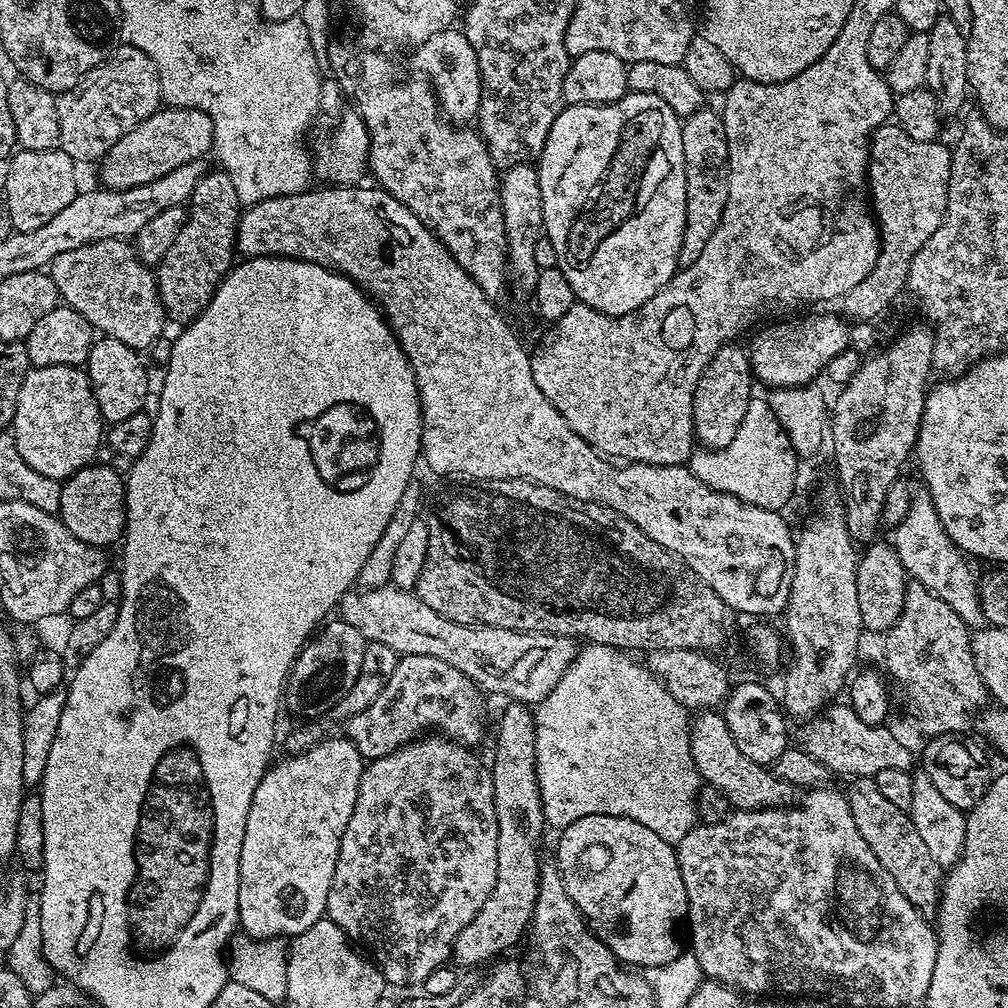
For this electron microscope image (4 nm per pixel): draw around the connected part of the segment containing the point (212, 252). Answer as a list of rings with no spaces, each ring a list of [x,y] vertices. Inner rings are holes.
[[[223,170],[205,171],[204,177],[194,186],[192,199],[186,208],[184,225],[174,238],[174,246],[166,250],[160,263],[155,265],[156,285],[164,301],[167,319],[191,322],[210,302],[216,286],[232,271],[236,251],[236,227],[240,221],[242,205],[234,182]]]

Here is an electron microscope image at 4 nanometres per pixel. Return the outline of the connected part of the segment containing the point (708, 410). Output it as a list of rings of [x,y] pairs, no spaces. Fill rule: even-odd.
[[[736,342],[723,344],[712,355],[694,390],[692,431],[695,439],[699,443],[701,440],[704,443],[701,445],[708,450],[725,448],[734,442],[734,434],[738,434],[738,426],[742,426],[742,418],[746,418],[748,403],[754,398],[752,364],[748,361],[747,351],[738,345]]]

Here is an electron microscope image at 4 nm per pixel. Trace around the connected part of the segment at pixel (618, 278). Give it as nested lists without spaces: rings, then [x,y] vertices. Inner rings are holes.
[[[631,91],[620,100],[615,100],[609,104],[569,104],[560,109],[558,118],[554,118],[554,126],[550,126],[550,134],[546,138],[546,146],[542,150],[538,161],[540,185],[542,186],[542,214],[544,215],[543,235],[547,236],[548,240],[554,246],[556,267],[562,270],[562,274],[566,274],[566,282],[570,282],[570,290],[574,290],[574,294],[579,303],[590,306],[602,314],[610,314],[611,316],[630,314],[634,310],[641,308],[646,302],[650,302],[650,298],[654,298],[654,294],[658,294],[658,290],[662,290],[662,286],[666,286],[666,282],[670,282],[680,268],[680,247],[682,246],[682,234],[686,226],[686,166],[684,165],[684,155],[682,154],[681,123],[681,117],[676,116],[674,110],[670,110],[670,106],[666,106],[666,102],[662,102],[662,98],[658,97],[658,95]]]

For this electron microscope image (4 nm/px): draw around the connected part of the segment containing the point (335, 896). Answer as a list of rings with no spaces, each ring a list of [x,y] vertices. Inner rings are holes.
[[[425,734],[382,758],[365,763],[360,779],[360,793],[354,802],[354,814],[350,814],[350,822],[346,822],[346,830],[338,846],[338,862],[334,878],[330,882],[326,916],[348,935],[349,940],[361,949],[368,948],[367,955],[384,975],[385,985],[420,986],[434,969],[445,967],[449,963],[458,934],[462,934],[462,929],[470,923],[470,918],[482,910],[482,902],[486,902],[486,898],[490,898],[490,890],[494,890],[494,882],[498,878],[498,814],[494,806],[492,773],[489,765],[485,761],[483,764],[472,752],[475,751],[471,747],[450,742],[446,736]]]

